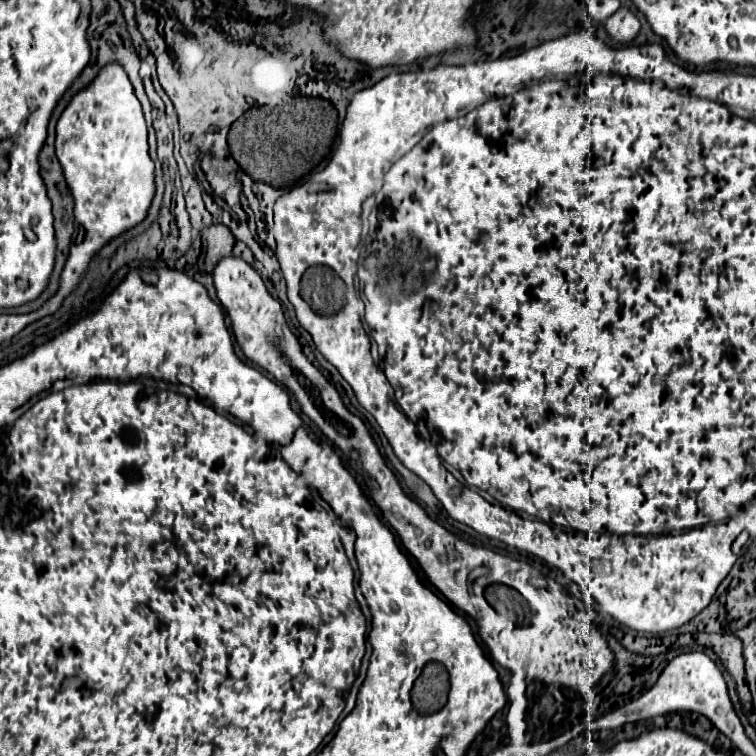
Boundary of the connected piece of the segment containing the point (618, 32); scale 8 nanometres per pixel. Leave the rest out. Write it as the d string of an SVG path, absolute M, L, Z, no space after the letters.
M620 7L616 13L612 13L606 19L606 31L614 41L628 43L640 31L640 21L628 7Z

